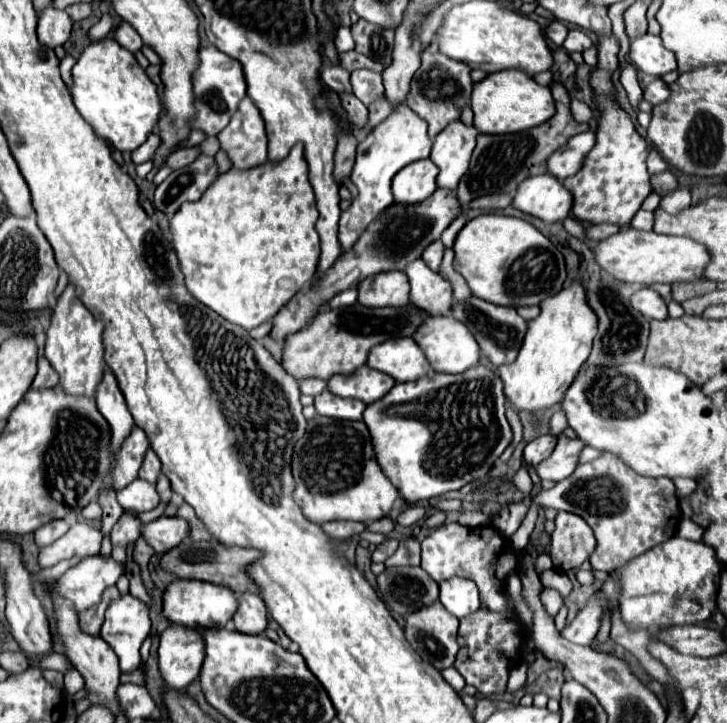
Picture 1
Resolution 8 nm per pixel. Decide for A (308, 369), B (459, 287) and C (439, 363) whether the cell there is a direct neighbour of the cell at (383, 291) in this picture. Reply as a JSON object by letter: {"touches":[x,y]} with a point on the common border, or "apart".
{"A":{"touches":[383,306]},"B":"apart","C":"apart"}

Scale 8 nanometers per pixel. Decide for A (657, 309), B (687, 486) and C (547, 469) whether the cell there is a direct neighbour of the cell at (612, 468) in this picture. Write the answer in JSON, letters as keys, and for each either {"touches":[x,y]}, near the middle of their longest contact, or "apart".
{"A":"apart","B":{"touches":[675,490]},"C":{"touches":[570,474]}}

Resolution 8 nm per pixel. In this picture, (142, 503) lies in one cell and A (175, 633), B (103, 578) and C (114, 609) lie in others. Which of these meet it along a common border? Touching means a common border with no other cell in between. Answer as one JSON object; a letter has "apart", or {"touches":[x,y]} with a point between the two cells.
{"A":"apart","B":"apart","C":"apart"}

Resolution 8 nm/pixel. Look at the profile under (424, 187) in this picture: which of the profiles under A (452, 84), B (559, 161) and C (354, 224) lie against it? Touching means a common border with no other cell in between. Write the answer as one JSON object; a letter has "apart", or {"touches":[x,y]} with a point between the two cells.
{"A":"apart","B":"apart","C":{"touches":[398,171]}}

